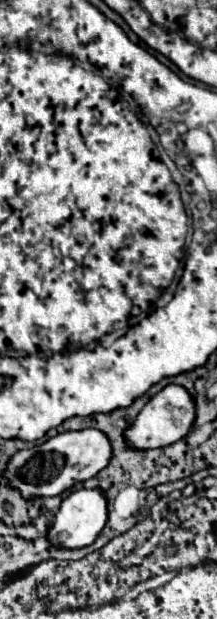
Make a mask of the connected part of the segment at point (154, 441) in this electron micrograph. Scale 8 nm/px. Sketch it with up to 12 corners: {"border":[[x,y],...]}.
{"border":[[168,385],[124,431],[140,451],[180,441],[194,421],[188,391]]}

